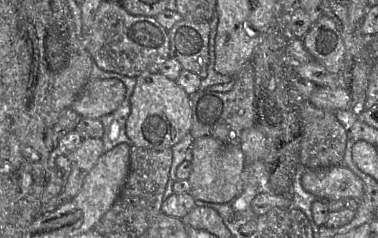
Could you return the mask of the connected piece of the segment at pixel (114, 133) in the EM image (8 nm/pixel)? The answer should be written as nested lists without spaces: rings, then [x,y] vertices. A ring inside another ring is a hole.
[[[94,62],[90,78],[118,79],[126,88],[124,100],[121,102],[119,107],[112,113],[102,116],[99,119],[104,128],[103,136],[101,138],[104,153],[121,143],[126,143],[131,147],[133,144],[126,135],[125,127],[131,110],[130,98],[136,85],[136,78],[124,76],[115,72],[104,71],[97,67]]]

